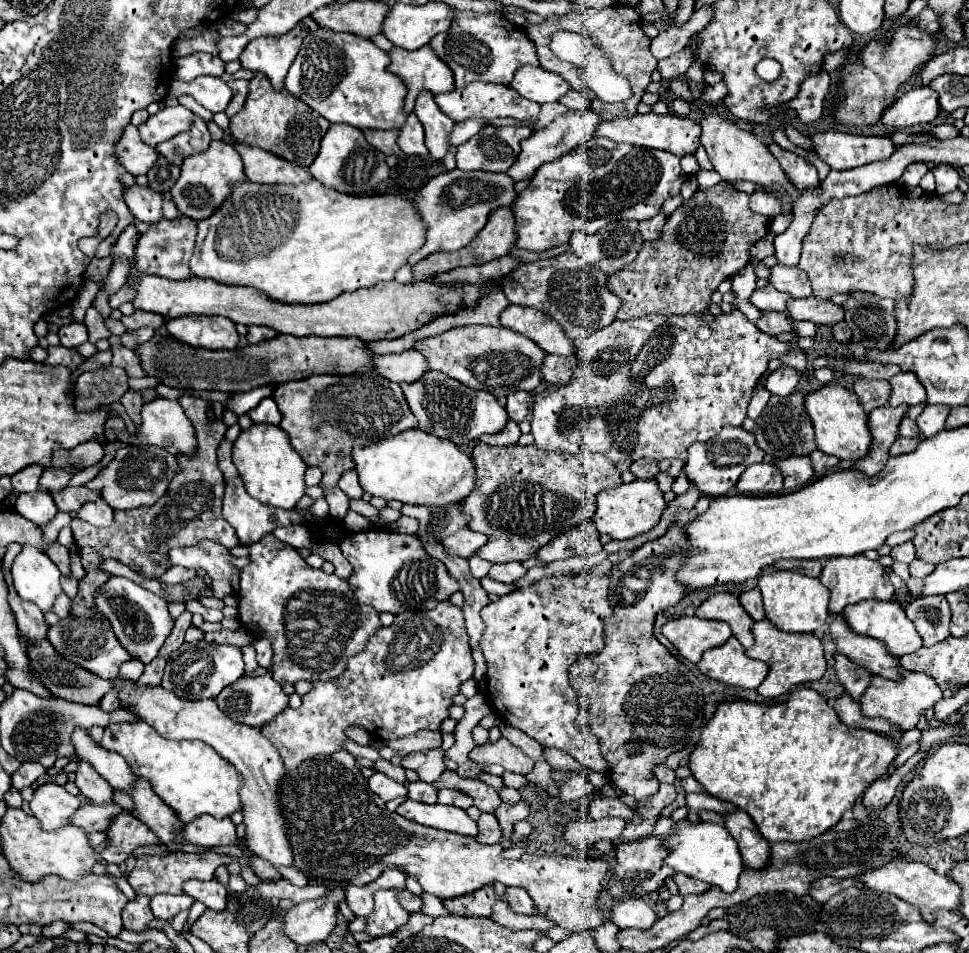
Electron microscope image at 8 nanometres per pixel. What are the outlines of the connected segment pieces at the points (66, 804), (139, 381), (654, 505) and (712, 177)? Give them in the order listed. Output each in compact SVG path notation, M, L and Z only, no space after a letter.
M53 782L39 786L33 794L33 800L29 802L33 816L41 824L41 830L55 830L67 826L79 804L79 796L71 796L63 786Z
M145 376L142 378L129 378L128 379L129 387L136 391L140 391L147 388L152 388L160 383L161 382L159 382L157 378L148 377L148 376Z
M633 480L631 484L619 484L599 492L593 520L601 534L609 534L613 540L629 540L649 532L661 520L665 508L667 502L663 500L663 492L657 488L655 480Z
M699 170L695 176L698 181L698 185L703 186L703 188L709 188L709 186L713 186L713 184L719 184L719 182L721 182L721 176L719 176L715 170L711 170L711 172Z

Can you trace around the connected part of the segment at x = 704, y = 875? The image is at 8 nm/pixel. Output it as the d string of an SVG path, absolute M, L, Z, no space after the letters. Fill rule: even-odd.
M687 818L675 822L673 830L661 838L663 846L669 850L665 864L675 872L687 874L695 880L703 880L711 886L723 888L723 892L733 892L737 888L737 878L743 870L741 854L737 852L737 842L729 836L729 830L717 822L689 822Z

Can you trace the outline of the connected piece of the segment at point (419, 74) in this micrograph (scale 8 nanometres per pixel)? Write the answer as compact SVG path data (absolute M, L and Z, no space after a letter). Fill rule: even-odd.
M423 46L413 52L391 48L389 58L391 62L387 70L391 74L401 76L409 88L405 98L405 110L409 114L413 112L415 98L421 90L429 90L433 94L453 90L453 72L449 72L449 68L437 56L433 56L433 50L429 46Z

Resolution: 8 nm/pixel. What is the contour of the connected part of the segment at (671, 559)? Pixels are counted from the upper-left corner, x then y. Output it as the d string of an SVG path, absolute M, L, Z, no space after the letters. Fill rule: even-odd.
M673 524L665 536L643 544L621 562L613 564L609 572L609 602L613 614L605 620L605 646L597 654L581 656L569 668L569 680L581 704L581 714L575 720L577 728L599 738L601 756L607 760L607 770L611 772L607 774L609 782L625 794L631 794L635 800L647 800L659 790L653 768L669 754L683 750L693 742L697 738L695 732L699 732L703 724L703 692L697 676L653 636L657 612L677 604L685 594L685 588L673 580L673 572L677 572L677 564L681 564L681 552L685 552L685 536L681 536L681 526Z

